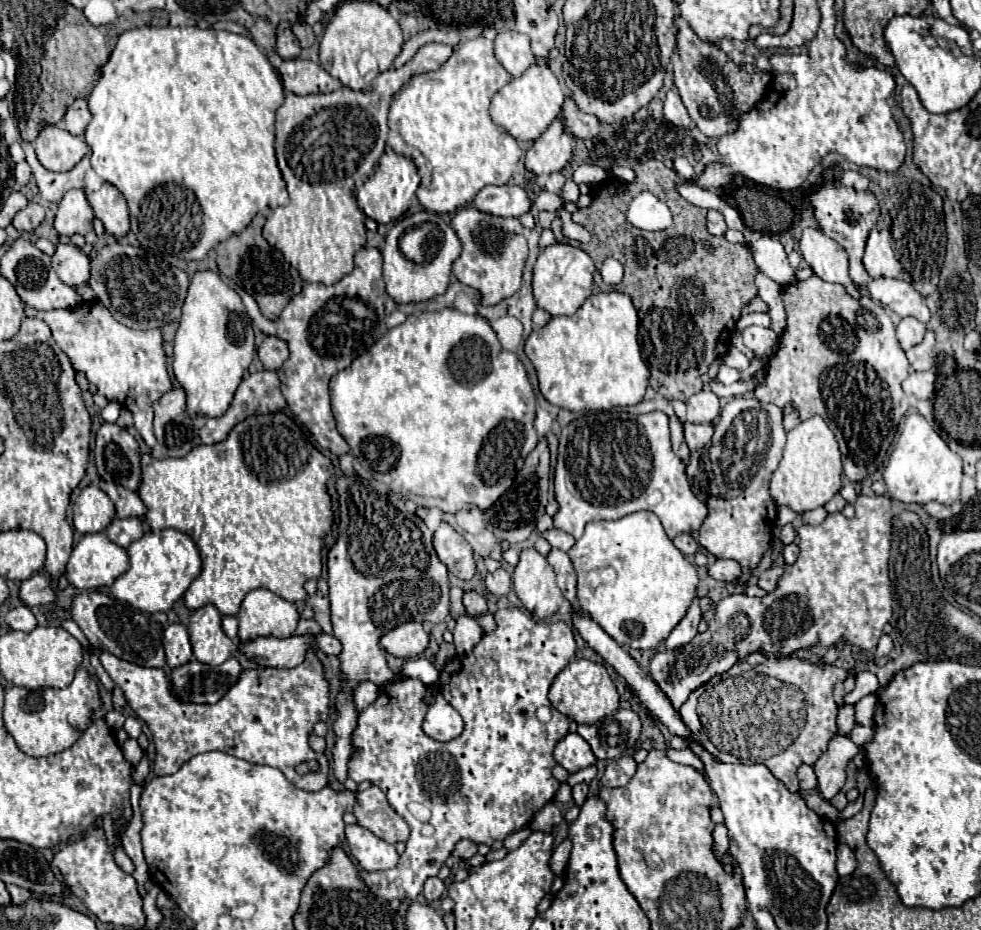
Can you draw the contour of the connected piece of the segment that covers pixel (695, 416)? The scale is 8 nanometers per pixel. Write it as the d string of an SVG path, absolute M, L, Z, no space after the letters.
M701 390L687 400L687 422L707 424L719 416L719 398L713 392Z

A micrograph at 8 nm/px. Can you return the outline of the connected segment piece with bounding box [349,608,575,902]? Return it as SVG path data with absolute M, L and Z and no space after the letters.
M519 608L497 610L495 624L495 632L485 632L469 654L453 656L441 670L441 694L465 722L465 728L457 738L437 742L421 730L427 704L423 700L423 682L415 678L383 686L379 690L379 698L361 712L359 726L355 730L357 752L349 778L357 784L367 780L379 786L393 810L403 816L411 828L411 838L407 840L407 848L395 868L377 874L361 872L365 886L387 902L393 898L415 900L421 894L425 880L437 876L439 868L445 864L459 840L467 838L475 844L491 846L495 840L505 840L509 834L525 828L531 818L553 800L559 788L559 782L551 774L553 766L557 764L553 758L553 746L569 732L569 718L553 708L553 718L541 724L535 712L539 706L551 706L547 698L549 686L575 656L573 628L565 622L537 622L531 614Z

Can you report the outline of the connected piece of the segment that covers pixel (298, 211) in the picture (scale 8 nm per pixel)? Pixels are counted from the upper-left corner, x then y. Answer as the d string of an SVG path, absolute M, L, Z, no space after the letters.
M425 44L403 68L381 72L371 82L369 92L339 88L329 94L307 94L307 96L297 96L291 92L285 94L285 104L277 110L275 150L281 174L287 182L291 202L287 206L273 210L267 216L267 222L263 226L263 236L271 246L281 250L285 260L299 270L305 282L321 282L329 286L339 282L345 274L353 270L353 256L365 246L365 232L367 232L363 224L365 214L355 200L353 172L357 170L357 160L361 156L381 158L389 130L387 128L389 102L393 94L405 84L405 78L409 78L409 74L417 74L423 70L437 70L437 66L441 66L441 62L445 62L445 58L449 58L451 54L453 47L447 44Z

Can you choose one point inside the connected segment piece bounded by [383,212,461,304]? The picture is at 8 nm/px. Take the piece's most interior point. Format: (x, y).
(406, 281)

